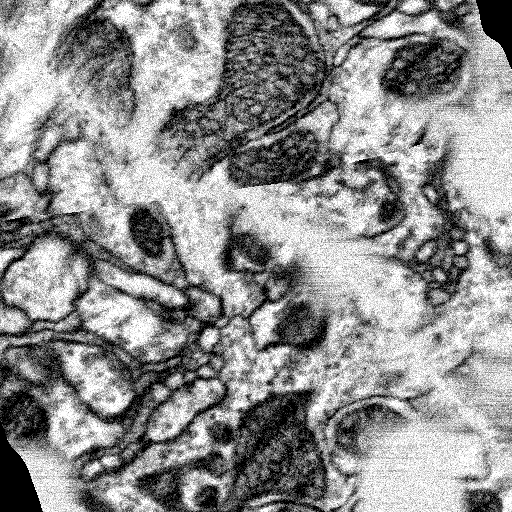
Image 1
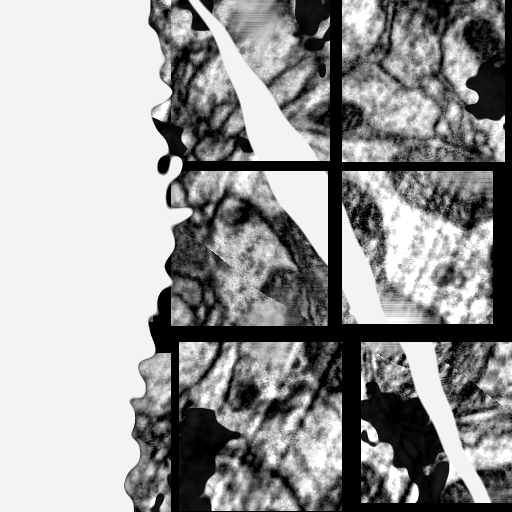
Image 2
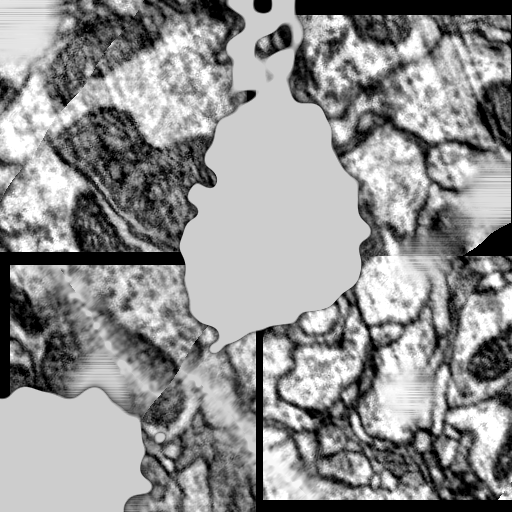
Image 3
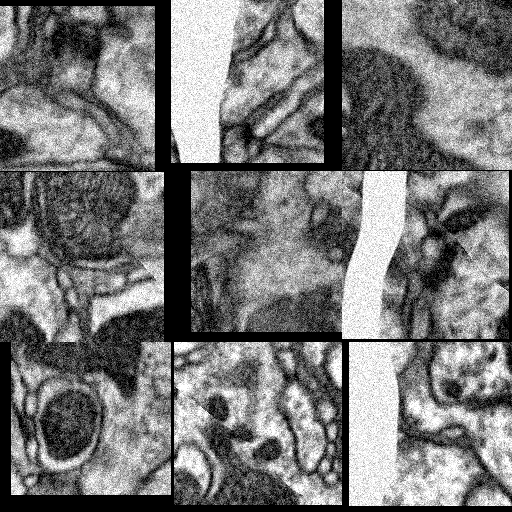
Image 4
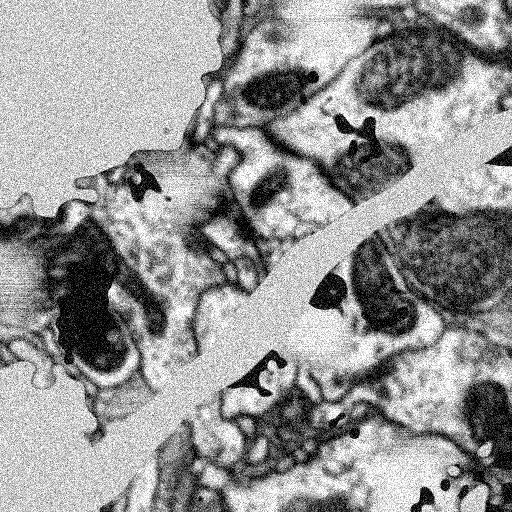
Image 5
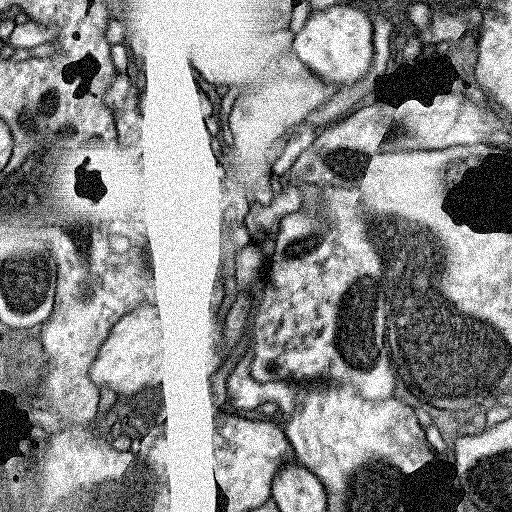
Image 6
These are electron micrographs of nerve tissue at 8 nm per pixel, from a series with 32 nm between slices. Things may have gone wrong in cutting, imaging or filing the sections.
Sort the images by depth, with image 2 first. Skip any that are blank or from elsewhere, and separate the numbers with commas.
2, 1, 4, 6, 5, 3

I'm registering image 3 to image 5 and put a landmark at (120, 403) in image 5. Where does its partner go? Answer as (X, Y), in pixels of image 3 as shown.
(185, 454)

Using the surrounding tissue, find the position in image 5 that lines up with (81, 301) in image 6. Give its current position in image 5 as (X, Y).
(157, 328)

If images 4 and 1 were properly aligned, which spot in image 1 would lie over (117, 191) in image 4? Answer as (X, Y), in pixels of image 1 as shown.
(245, 21)

